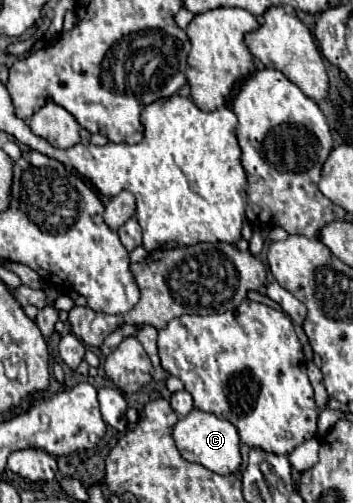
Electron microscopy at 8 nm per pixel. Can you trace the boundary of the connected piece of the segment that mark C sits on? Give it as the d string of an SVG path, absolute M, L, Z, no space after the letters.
M194 408L188 416L184 416L176 422L172 436L174 436L176 448L178 448L178 452L182 454L184 460L202 464L216 474L238 472L240 462L242 462L240 438L238 438L236 426L230 420L224 420L224 418L218 418L216 414Z

